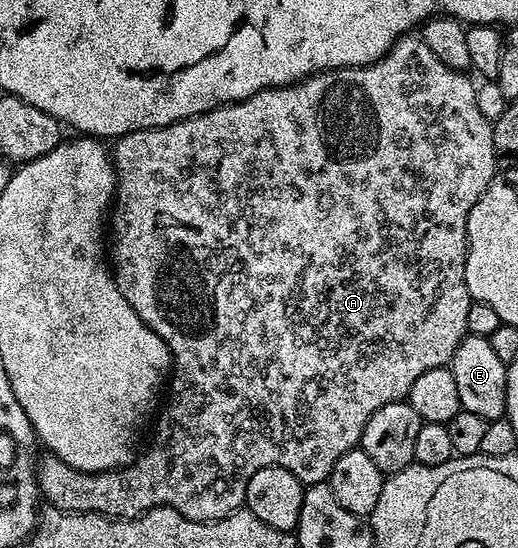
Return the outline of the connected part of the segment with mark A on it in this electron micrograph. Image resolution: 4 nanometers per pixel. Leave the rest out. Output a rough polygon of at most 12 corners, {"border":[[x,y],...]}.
{"border":[[410,33],[120,136],[169,400],[54,511],[325,483],[467,334],[498,174]]}

